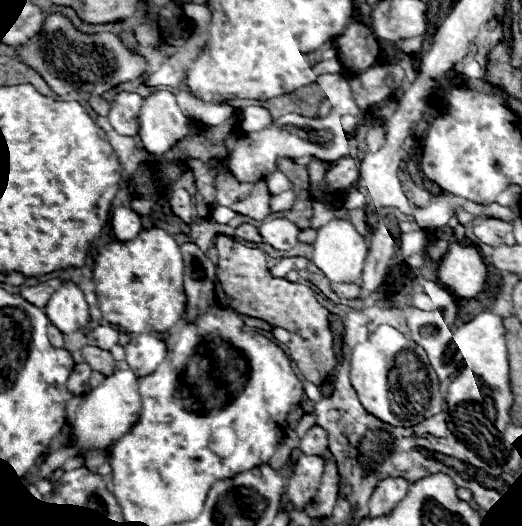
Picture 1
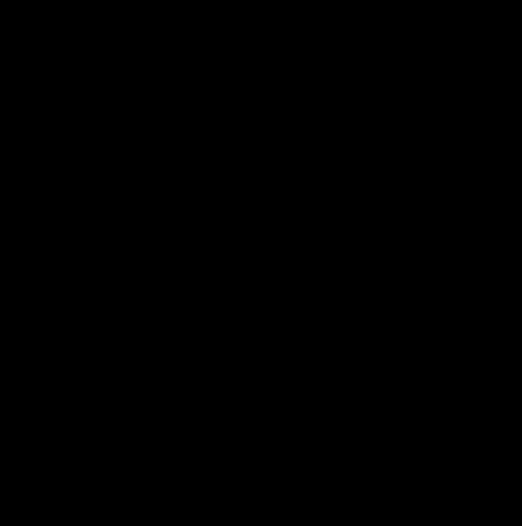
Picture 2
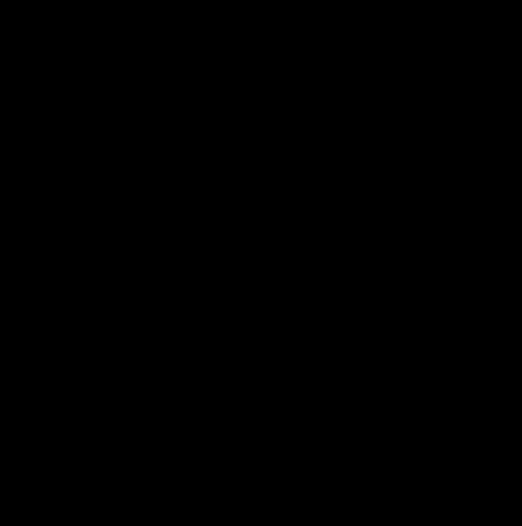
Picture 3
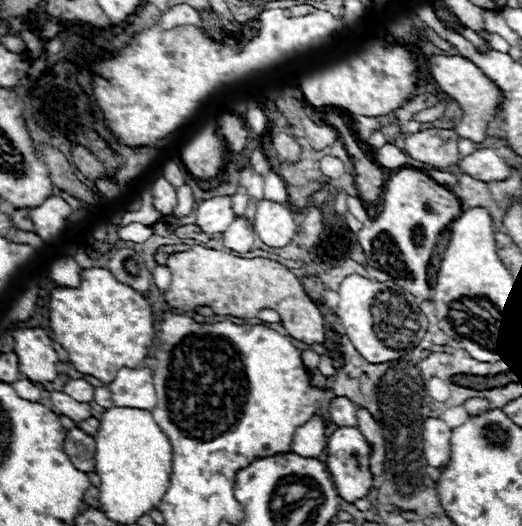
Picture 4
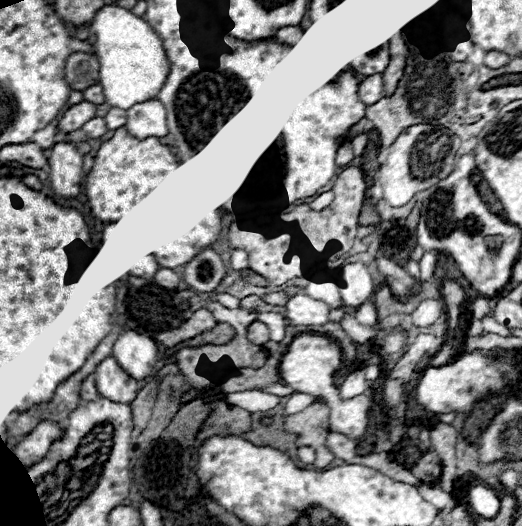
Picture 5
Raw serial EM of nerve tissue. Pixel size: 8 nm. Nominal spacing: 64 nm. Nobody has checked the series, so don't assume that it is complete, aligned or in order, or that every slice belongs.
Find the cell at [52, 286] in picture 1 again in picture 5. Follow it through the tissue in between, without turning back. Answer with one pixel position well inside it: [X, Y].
[27, 153]

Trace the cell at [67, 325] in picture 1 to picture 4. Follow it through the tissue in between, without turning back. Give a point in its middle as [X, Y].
[37, 359]

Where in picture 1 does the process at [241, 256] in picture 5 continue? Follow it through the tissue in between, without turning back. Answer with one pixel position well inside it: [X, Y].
[216, 374]

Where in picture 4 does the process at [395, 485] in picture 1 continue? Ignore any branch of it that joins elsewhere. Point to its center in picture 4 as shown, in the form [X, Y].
[437, 435]

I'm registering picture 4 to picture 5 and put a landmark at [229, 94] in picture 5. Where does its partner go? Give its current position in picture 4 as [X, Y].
[225, 405]

